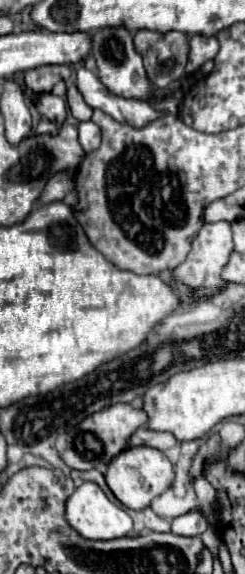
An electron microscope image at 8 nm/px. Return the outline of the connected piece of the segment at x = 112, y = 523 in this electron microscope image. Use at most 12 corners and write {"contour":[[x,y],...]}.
{"contour":[[95,482],[67,498],[65,520],[87,540],[133,532],[133,520]]}

